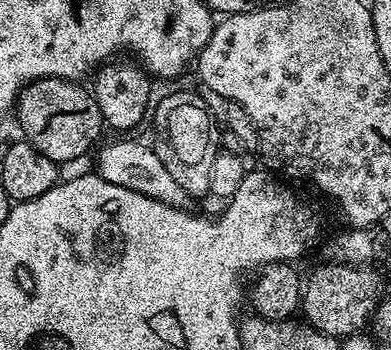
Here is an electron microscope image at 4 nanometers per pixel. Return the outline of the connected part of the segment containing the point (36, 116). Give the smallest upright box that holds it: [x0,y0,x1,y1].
[16,78,102,164]

